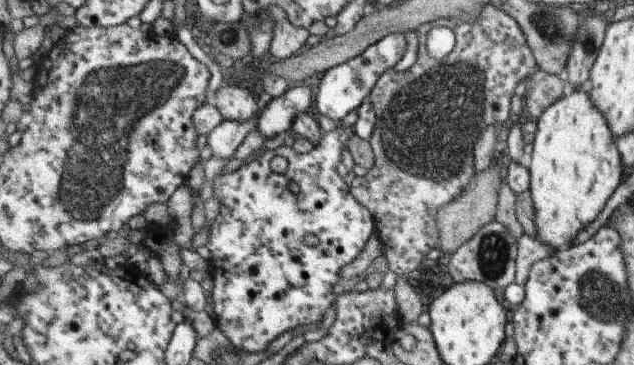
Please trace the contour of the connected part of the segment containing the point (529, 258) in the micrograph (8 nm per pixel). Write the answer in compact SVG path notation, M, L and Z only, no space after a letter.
M524 233L519 239L519 254L517 259L517 278L516 284L522 288L528 283L530 271L538 261L548 259L554 255L556 249L550 247L548 243L542 243L539 239Z

